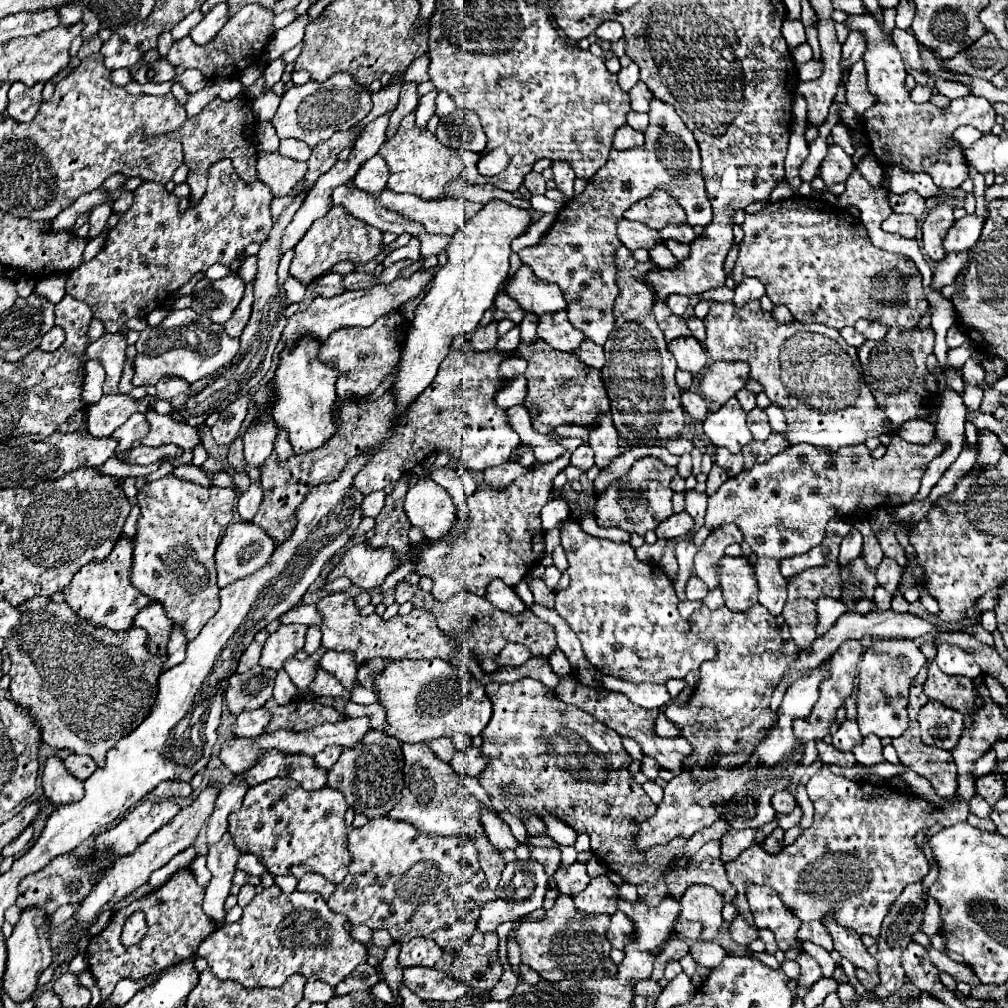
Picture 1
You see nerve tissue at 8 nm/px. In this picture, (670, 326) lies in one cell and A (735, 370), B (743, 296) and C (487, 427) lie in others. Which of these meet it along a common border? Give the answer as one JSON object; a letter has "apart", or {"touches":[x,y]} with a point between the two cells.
{"A":"apart","B":"apart","C":"apart"}

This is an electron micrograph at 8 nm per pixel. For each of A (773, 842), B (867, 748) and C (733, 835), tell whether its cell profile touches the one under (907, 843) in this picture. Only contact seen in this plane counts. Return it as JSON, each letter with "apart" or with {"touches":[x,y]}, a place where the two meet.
{"A":{"touches":[771,852]},"B":"apart","C":{"touches":[741,852]}}

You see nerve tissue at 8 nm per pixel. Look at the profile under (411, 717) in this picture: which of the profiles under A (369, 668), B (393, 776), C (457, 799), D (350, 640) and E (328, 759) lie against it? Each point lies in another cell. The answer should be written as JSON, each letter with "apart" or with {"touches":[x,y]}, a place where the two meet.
{"A":{"touches":[378,674]},"B":{"touches":[394,737]},"C":{"touches":[413,743]},"D":{"touches":[426,658]},"E":"apart"}

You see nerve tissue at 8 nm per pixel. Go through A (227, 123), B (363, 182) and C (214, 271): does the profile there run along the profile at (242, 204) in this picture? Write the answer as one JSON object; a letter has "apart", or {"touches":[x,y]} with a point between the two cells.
{"A":{"touches":[233,168]},"B":"apart","C":{"touches":[216,263]}}

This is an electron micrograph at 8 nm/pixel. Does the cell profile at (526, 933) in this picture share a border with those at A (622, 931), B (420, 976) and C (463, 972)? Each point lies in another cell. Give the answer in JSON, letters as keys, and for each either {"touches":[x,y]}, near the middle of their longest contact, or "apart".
{"A":{"touches":[607,931]},"B":"apart","C":"apart"}

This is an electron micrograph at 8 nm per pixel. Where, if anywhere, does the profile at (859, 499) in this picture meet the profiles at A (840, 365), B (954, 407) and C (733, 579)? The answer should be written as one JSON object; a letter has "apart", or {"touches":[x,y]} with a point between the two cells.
{"A":{"touches":[825,449]},"B":{"touches":[929,463]},"C":{"touches":[756,584]}}

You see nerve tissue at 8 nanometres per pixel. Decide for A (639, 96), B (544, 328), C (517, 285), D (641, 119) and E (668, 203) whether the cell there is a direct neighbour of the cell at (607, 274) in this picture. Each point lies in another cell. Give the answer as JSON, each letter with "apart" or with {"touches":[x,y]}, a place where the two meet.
{"A":{"touches":[649,103]},"B":{"touches":[573,325]},"C":{"touches":[548,282]},"D":{"touches":[648,122]},"E":{"touches":[665,192]}}

